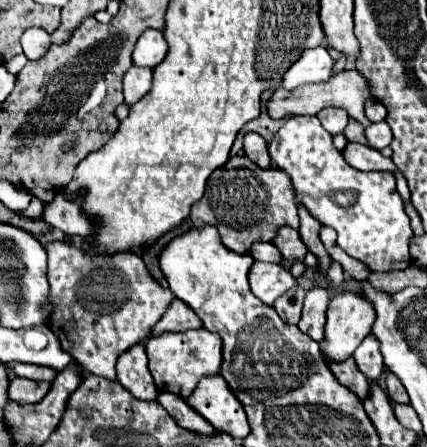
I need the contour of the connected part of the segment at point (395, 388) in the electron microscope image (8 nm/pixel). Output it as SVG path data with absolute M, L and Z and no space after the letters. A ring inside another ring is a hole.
M388 368L384 370L384 376L386 376L386 390L388 390L390 398L394 402L408 402L408 392L404 390L400 378L396 378L396 374L392 374Z

